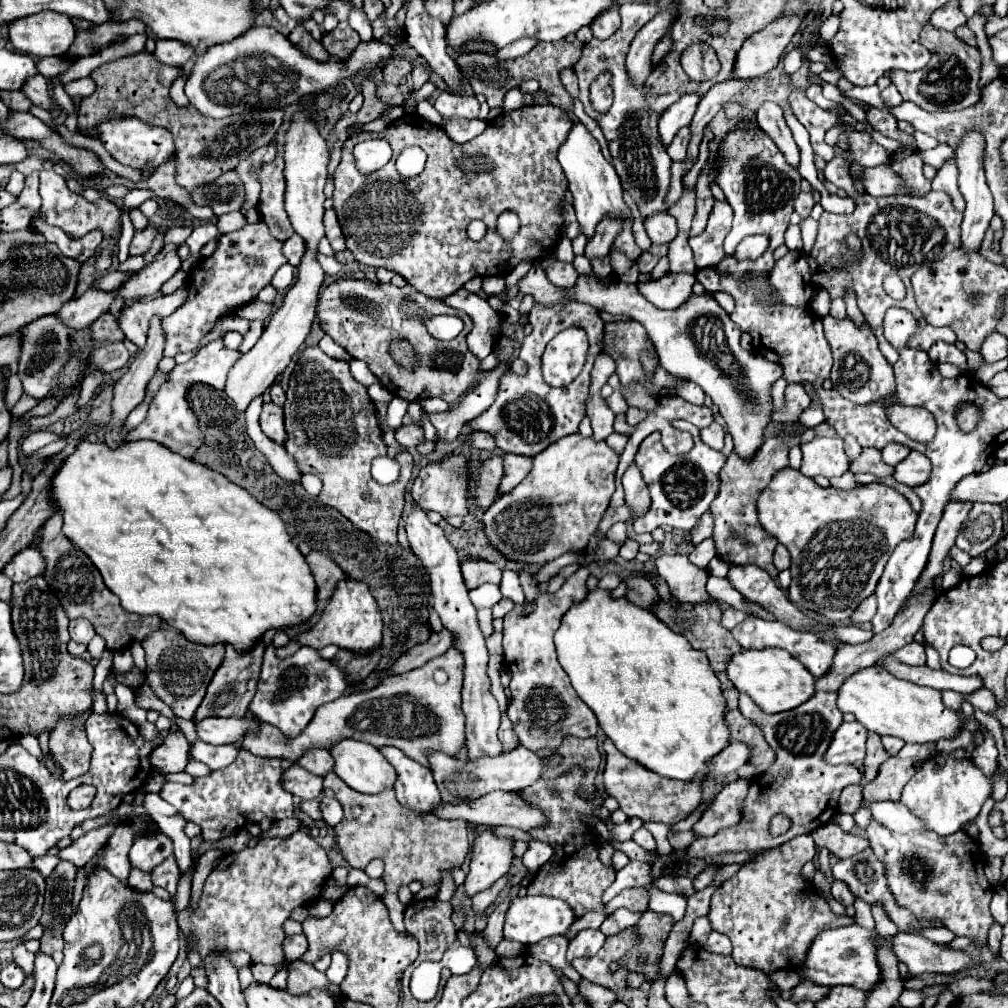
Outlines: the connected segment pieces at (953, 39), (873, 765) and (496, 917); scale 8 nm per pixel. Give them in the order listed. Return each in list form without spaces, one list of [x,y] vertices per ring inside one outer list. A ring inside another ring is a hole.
[[[926,24],[920,32],[920,42],[932,52],[932,60],[926,68],[916,72],[906,70],[892,70],[890,80],[896,84],[898,92],[904,100],[914,102],[916,106],[938,112],[938,110],[964,110],[968,106],[974,106],[980,100],[980,68],[982,58],[978,48],[962,44],[956,34],[938,30],[930,24]]]
[[[868,732],[868,742],[866,742],[866,758],[864,758],[864,776],[868,782],[872,782],[878,774],[878,768],[882,762],[886,762],[890,756],[882,746],[882,740],[878,734]]]
[[[514,886],[512,888],[512,892],[508,894],[508,898],[502,902],[502,904],[498,904],[496,908],[494,908],[494,912],[490,914],[490,918],[488,918],[488,926],[480,932],[480,936],[482,936],[482,940],[494,950],[494,946],[502,940],[502,924],[504,924],[504,912],[506,912],[506,908],[508,908],[508,902],[510,902],[510,896],[516,896],[518,894],[518,886]]]

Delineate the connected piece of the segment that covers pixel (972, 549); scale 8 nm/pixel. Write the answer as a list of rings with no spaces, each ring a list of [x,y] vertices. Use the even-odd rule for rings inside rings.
[[[974,502],[972,510],[956,538],[956,546],[960,550],[968,552],[970,556],[978,556],[980,552],[990,550],[994,546],[994,542],[1000,538],[1000,534],[1002,534],[1002,506]]]

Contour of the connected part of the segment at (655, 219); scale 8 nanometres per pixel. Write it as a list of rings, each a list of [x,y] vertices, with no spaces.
[[[658,212],[654,216],[646,216],[644,220],[644,228],[648,232],[648,238],[654,244],[668,244],[676,238],[678,228],[676,228],[676,220],[668,214],[668,212]]]

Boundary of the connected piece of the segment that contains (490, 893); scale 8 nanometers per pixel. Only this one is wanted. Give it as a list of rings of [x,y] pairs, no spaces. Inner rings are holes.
[[[504,875],[497,882],[495,882],[488,890],[482,891],[472,898],[472,912],[474,914],[480,914],[482,910],[486,910],[492,902],[495,901],[500,891],[505,887],[507,883],[507,875]]]

